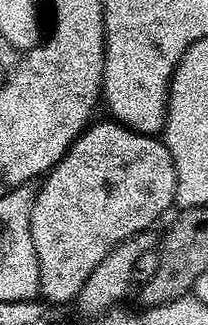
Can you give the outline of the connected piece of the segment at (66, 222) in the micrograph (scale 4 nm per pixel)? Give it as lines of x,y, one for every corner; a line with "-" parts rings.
104,120
83,130
59,163
49,170
40,182
38,197
31,210
31,238
41,268
39,293
50,306
76,302
79,291
83,291
83,283
87,283
91,271
103,263
105,256
127,238
153,227
169,208
174,208
177,200
175,163
164,140
135,133
115,120

